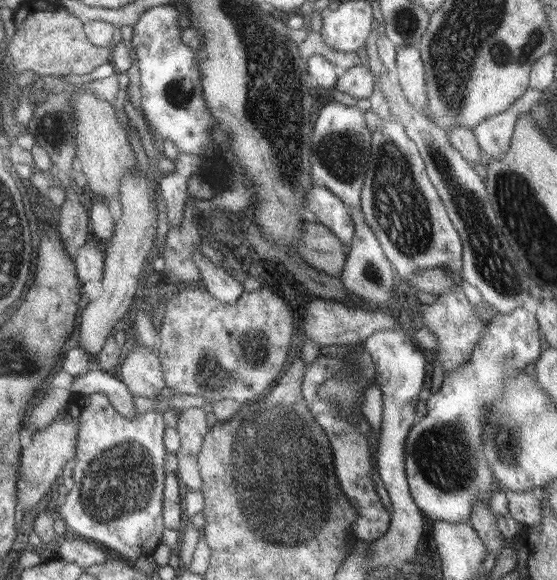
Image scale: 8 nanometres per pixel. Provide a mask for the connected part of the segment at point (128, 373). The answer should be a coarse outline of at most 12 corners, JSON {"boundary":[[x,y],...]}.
{"boundary":[[142,344],[118,364],[133,396],[152,399],[167,388],[157,350]]}

